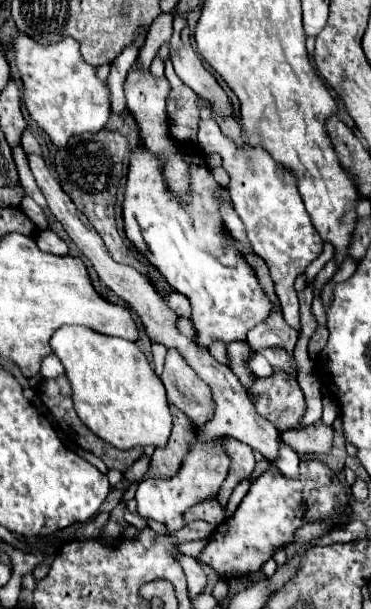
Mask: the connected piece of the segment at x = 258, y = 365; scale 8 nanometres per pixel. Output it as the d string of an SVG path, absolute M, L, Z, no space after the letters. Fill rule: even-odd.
M255 352L247 358L247 366L249 366L249 370L251 370L255 376L269 376L269 374L273 372L273 368L271 368L271 364L265 360L265 356L255 354Z

